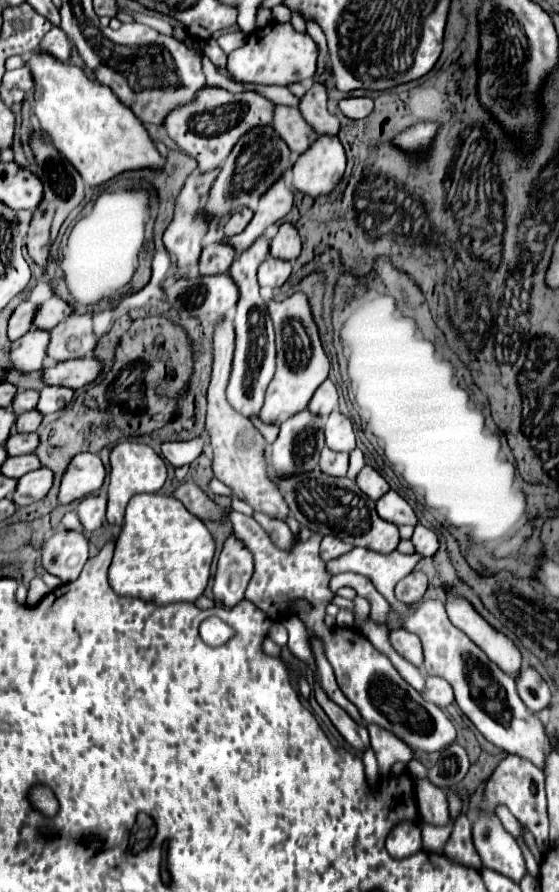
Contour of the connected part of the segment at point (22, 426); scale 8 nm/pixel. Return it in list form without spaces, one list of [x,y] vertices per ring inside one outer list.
[[[33,410],[33,412],[25,412],[17,418],[17,424],[15,424],[15,430],[17,432],[35,432],[39,428],[39,424],[43,422],[43,416],[41,412]]]

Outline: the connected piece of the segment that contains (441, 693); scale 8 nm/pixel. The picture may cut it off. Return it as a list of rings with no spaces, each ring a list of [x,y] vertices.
[[[429,676],[427,686],[423,690],[423,696],[425,696],[425,700],[435,702],[437,706],[445,708],[453,702],[453,688],[447,680],[441,680],[439,676]]]

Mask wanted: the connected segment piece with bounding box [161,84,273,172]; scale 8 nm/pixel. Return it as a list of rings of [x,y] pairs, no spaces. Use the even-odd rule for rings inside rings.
[[[207,84],[205,88],[199,88],[199,92],[195,92],[195,98],[191,102],[179,104],[171,112],[167,112],[161,126],[165,128],[169,138],[179,146],[179,150],[193,156],[199,162],[201,172],[207,172],[221,166],[227,160],[237,140],[245,132],[249,132],[249,128],[269,124],[273,116],[271,110],[273,104],[255,92],[233,94],[219,86]]]

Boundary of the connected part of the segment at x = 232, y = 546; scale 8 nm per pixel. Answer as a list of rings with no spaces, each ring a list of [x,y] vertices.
[[[229,534],[223,542],[223,550],[217,562],[213,584],[215,600],[227,608],[235,606],[243,598],[243,592],[251,576],[253,576],[253,554],[243,546],[243,542],[235,534]]]

